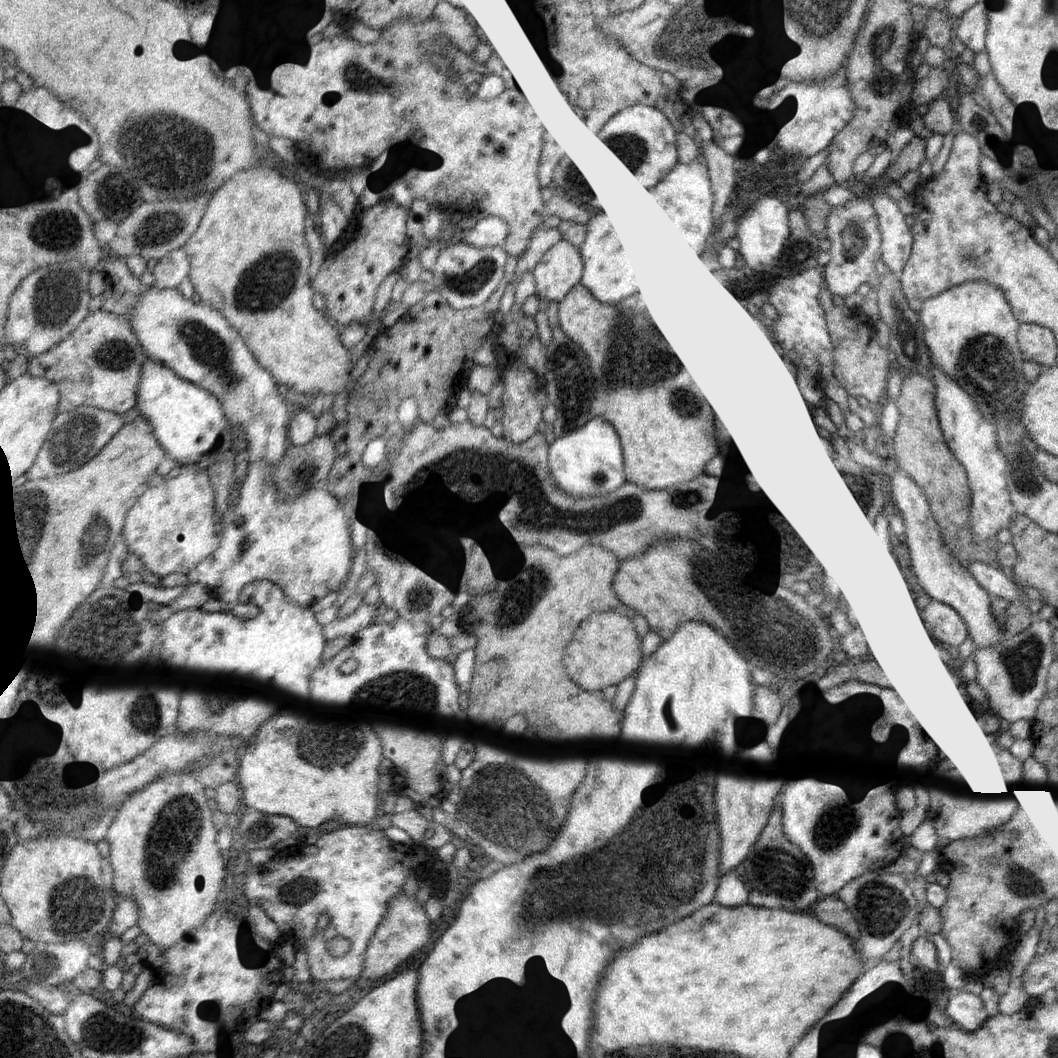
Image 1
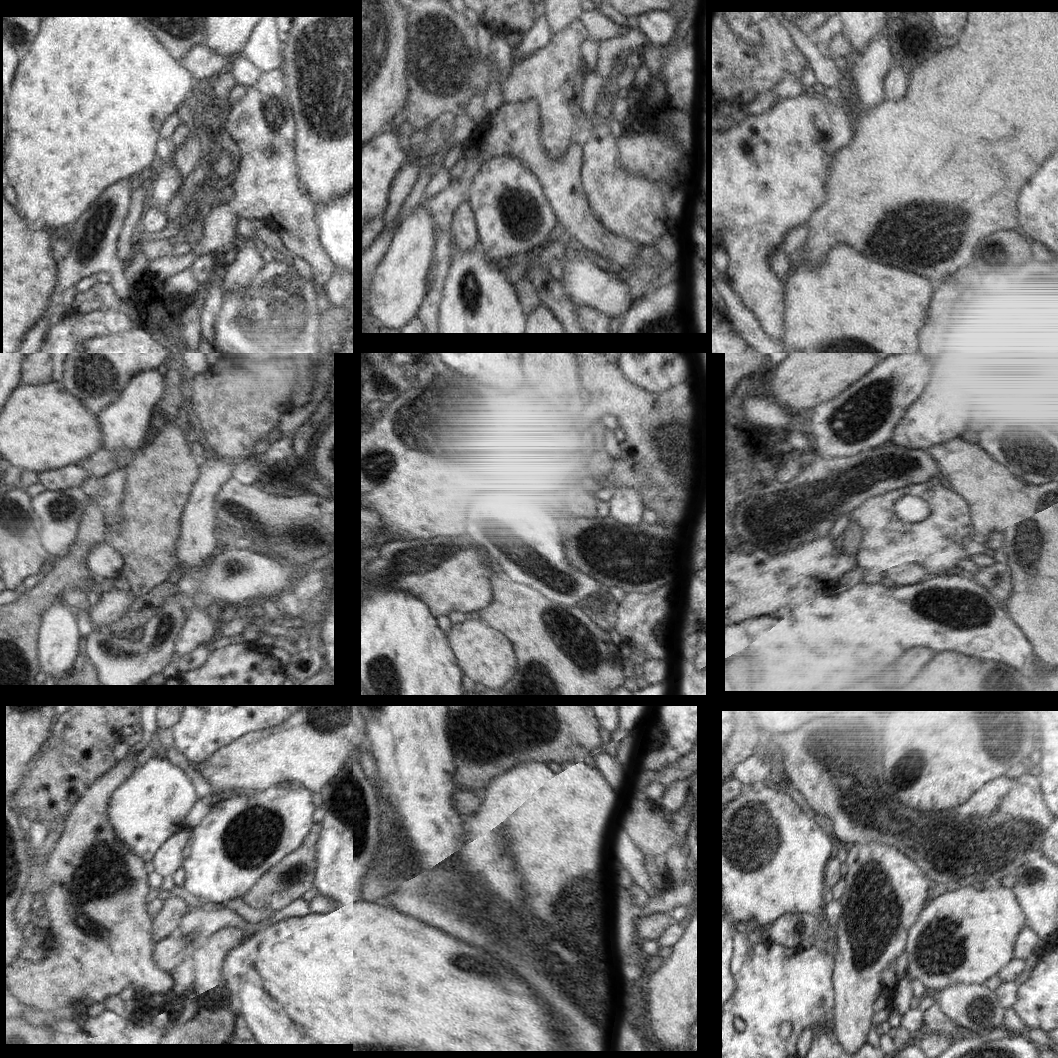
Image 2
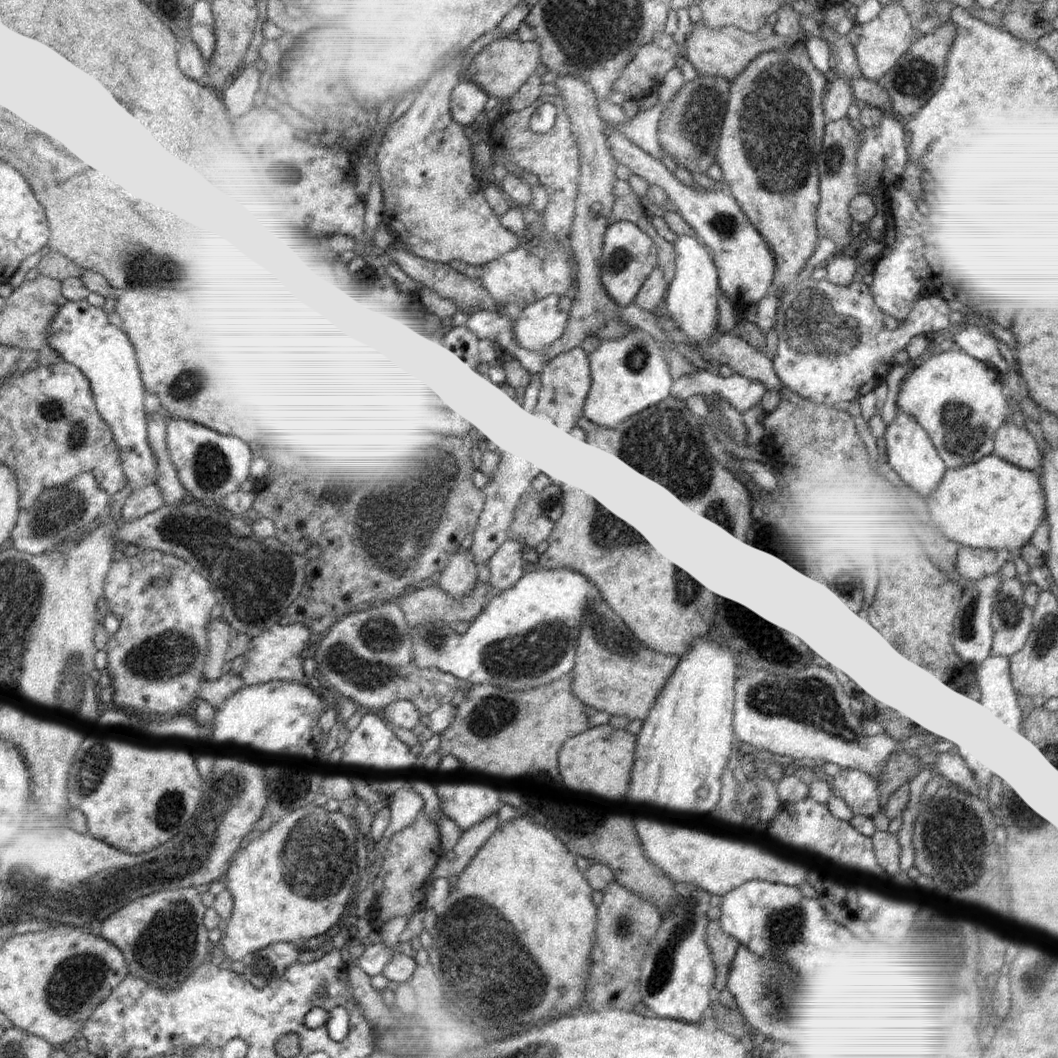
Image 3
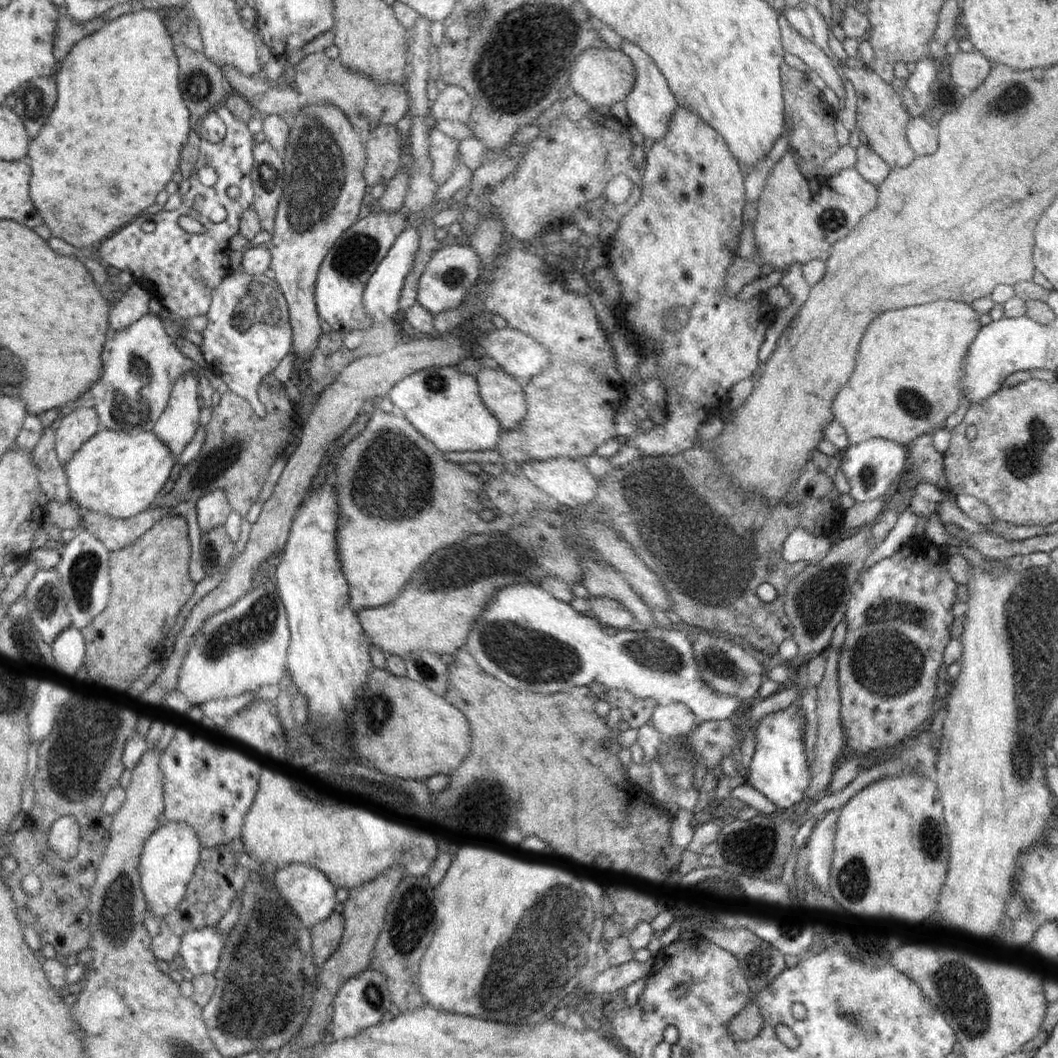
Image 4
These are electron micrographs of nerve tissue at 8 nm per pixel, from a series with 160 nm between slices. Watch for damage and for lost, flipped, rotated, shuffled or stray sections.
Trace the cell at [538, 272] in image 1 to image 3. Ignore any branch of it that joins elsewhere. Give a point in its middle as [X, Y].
[560, 388]

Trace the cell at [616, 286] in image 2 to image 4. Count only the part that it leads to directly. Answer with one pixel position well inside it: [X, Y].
[523, 357]

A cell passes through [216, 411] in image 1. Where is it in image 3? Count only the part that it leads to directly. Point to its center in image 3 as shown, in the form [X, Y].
[81, 335]

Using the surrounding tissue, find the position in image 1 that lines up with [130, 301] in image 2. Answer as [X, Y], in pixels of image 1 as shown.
[989, 235]

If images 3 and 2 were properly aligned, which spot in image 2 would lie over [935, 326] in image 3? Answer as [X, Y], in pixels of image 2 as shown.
[147, 288]

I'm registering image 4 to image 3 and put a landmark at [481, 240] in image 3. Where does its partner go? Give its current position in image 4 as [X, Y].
[628, 272]

